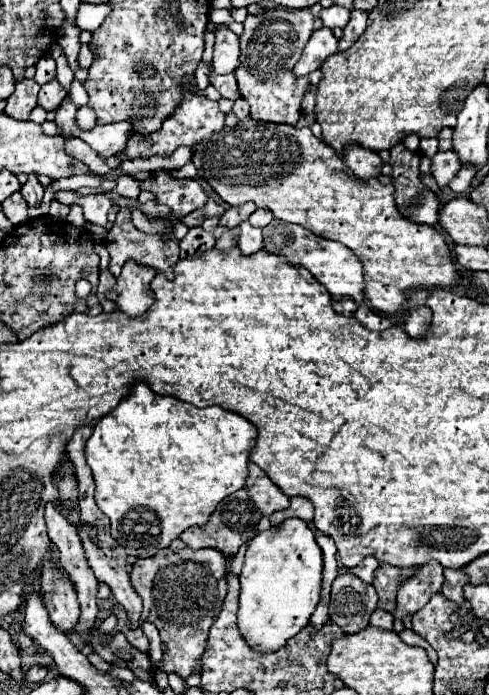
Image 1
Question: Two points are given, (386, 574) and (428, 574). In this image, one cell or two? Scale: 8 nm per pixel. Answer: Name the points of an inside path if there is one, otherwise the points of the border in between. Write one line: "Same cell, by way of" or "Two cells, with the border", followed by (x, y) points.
Two cells, with the border (393, 614), (400, 586), (416, 574), (417, 568)

